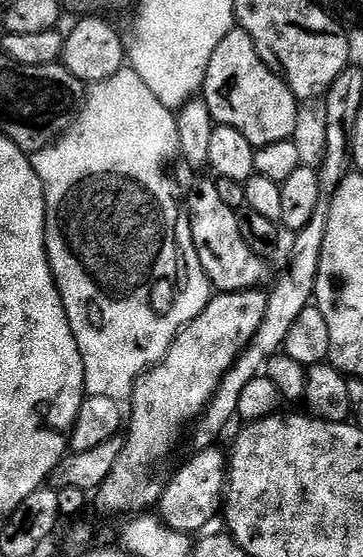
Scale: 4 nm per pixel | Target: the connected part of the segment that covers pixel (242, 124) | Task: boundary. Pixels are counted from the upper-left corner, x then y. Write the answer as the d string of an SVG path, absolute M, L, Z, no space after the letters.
M234 28L219 40L211 64L207 64L203 100L218 126L235 128L255 148L267 144L288 143L296 128L299 100L289 85L259 56L251 36L240 28Z

